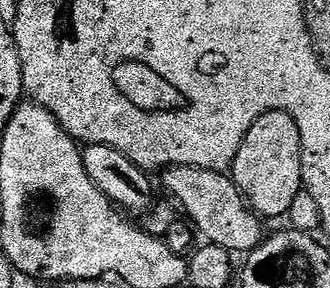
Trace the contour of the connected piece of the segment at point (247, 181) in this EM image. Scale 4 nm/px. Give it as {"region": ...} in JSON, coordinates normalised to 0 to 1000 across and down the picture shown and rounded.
{"region":[[[848,382],[803,389],[803,403],[755,444],[694,601],[748,691],[748,712],[788,760],[845,757],[876,740],[882,712],[906,688],[906,660],[912,674],[924,646],[912,458],[888,403]]]}

